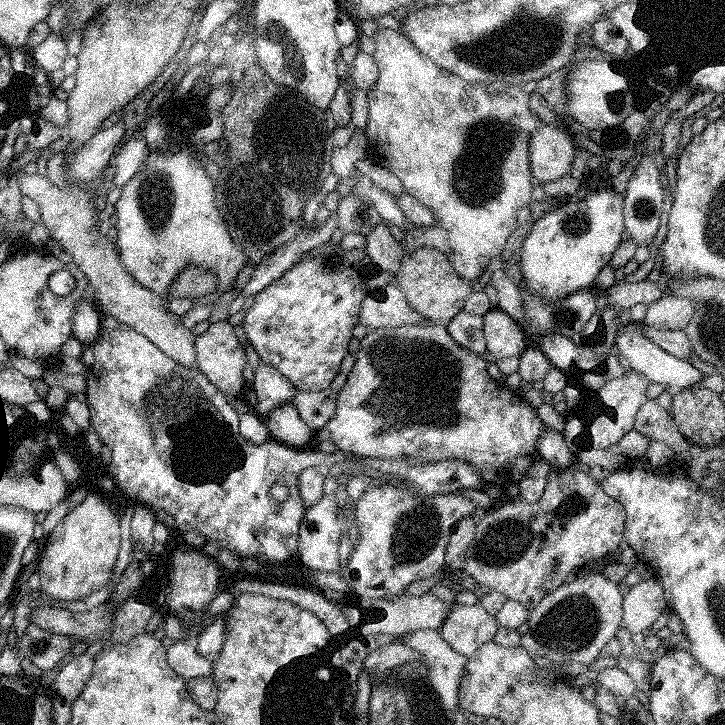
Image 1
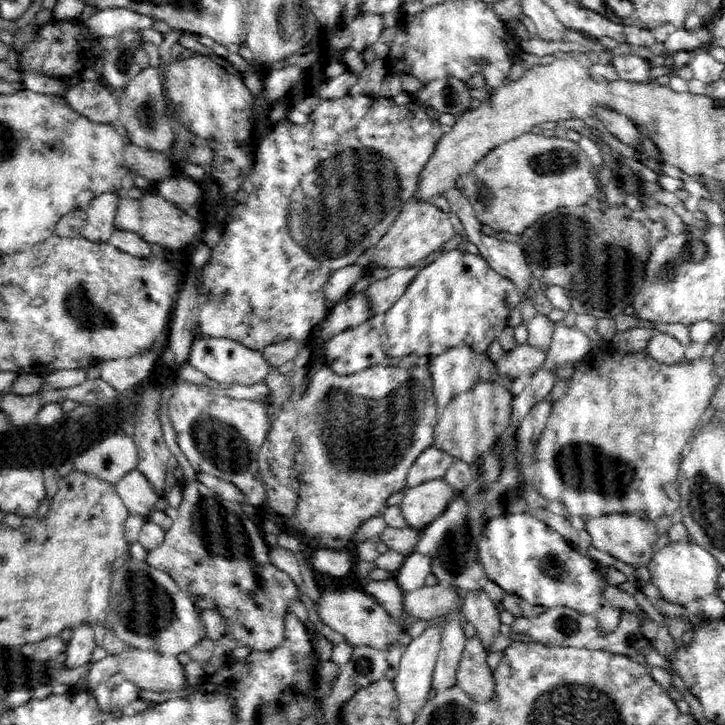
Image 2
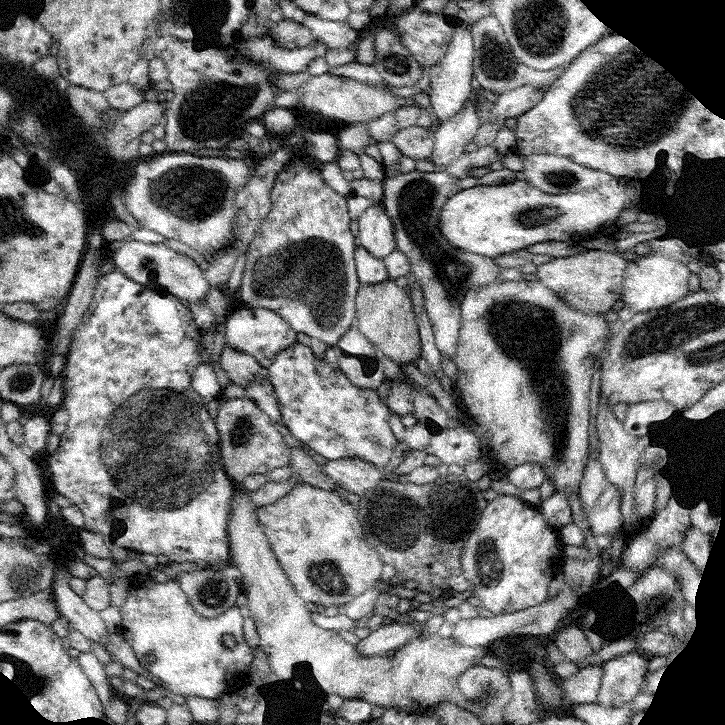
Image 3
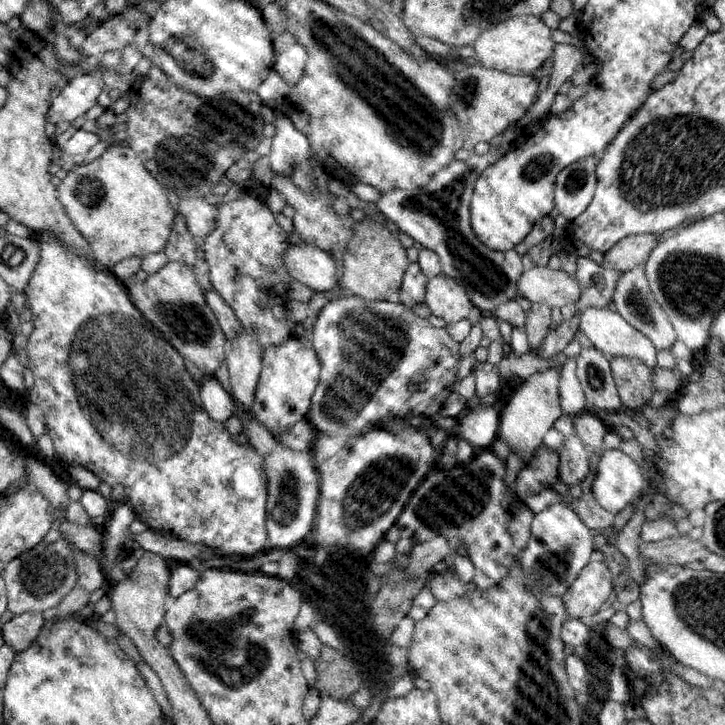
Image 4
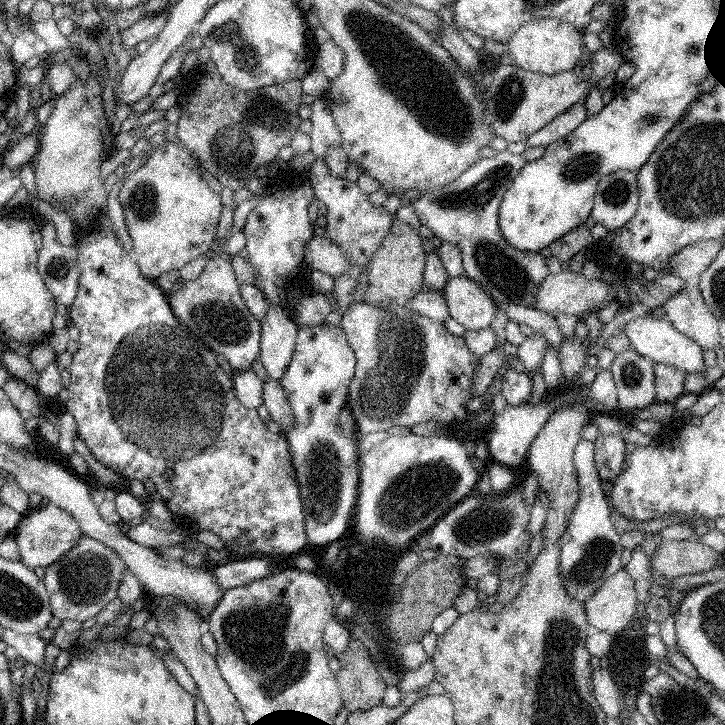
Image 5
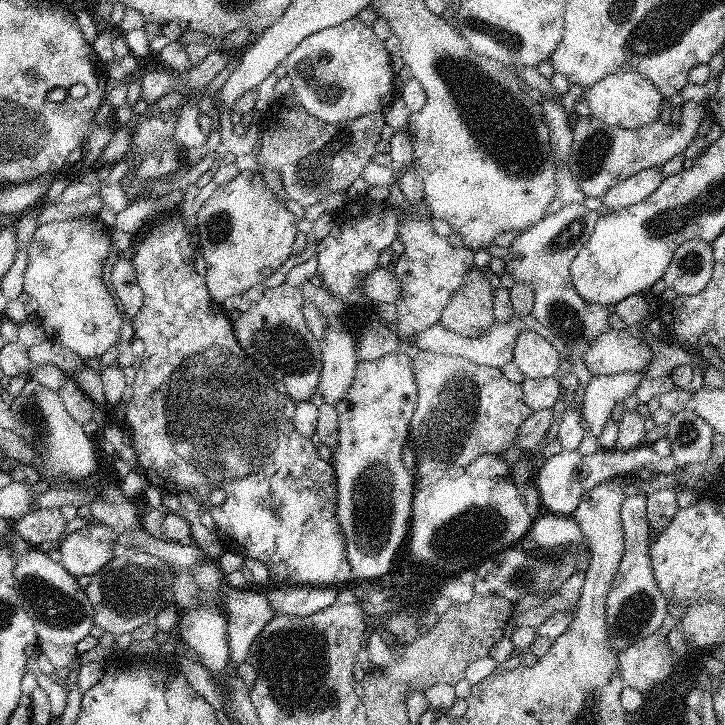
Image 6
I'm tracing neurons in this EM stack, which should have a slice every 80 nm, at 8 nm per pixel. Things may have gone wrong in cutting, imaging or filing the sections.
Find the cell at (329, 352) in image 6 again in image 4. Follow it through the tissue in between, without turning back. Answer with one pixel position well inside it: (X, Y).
(245, 363)

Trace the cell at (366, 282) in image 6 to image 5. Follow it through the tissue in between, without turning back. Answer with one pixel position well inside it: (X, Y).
(322, 255)

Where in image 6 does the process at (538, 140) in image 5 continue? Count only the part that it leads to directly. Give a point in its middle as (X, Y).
(633, 191)

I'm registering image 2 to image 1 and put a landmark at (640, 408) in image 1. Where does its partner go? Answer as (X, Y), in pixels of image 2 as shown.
(375, 655)

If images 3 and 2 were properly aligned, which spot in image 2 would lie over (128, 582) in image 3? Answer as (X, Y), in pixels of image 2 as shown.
(383, 62)

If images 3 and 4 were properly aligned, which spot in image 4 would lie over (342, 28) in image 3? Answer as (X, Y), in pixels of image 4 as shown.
(606, 444)

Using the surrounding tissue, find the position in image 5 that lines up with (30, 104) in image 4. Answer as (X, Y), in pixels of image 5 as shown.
(88, 88)

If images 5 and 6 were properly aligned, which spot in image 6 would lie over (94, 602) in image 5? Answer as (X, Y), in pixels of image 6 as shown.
(134, 616)

